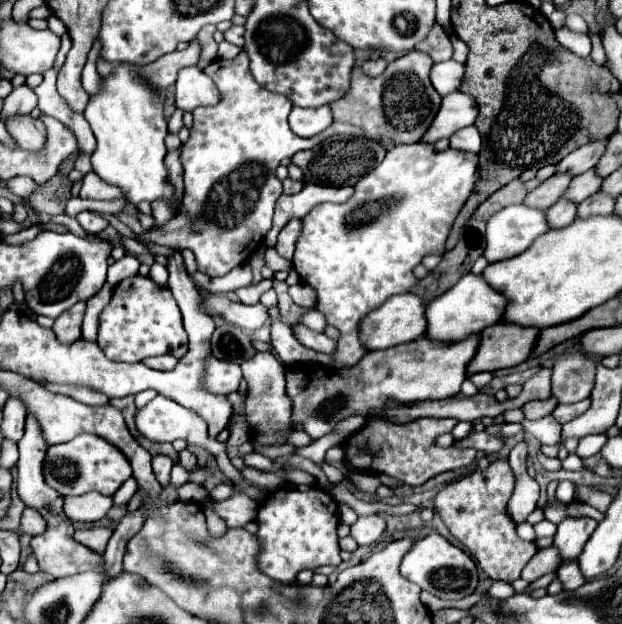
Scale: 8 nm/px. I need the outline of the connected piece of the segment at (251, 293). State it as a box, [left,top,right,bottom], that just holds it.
[236,279,272,305]

